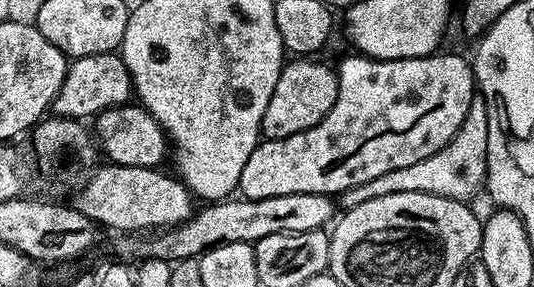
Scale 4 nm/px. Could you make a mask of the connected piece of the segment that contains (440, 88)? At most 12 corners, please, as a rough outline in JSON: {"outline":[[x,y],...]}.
{"outline":[[459,55],[337,66],[313,129],[263,139],[242,198],[338,196],[417,165],[477,93]]}

